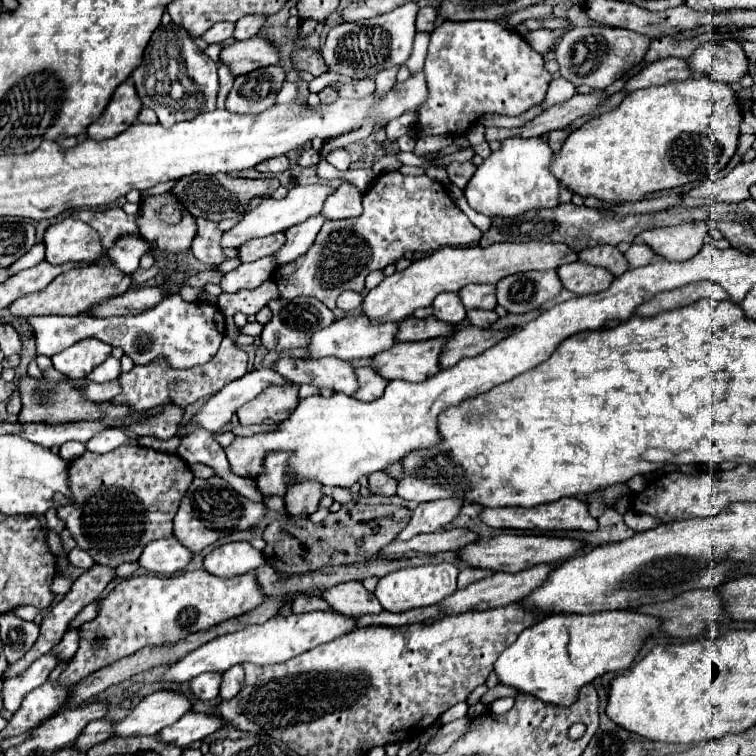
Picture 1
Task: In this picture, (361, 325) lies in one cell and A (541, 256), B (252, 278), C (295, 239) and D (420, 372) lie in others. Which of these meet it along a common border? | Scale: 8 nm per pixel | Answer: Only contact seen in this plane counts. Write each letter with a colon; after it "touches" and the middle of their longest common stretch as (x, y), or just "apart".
A: touches (376, 322)
B: apart
C: apart
D: touches (383, 350)

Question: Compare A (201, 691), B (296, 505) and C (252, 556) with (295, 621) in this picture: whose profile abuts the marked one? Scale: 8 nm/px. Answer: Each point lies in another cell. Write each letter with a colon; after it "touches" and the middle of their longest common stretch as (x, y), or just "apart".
A: touches (206, 672)
B: apart
C: apart

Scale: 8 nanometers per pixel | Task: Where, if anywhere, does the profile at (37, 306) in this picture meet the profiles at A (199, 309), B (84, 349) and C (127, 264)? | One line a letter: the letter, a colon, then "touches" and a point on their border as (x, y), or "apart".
A: touches (56, 315)
B: apart
C: touches (119, 268)

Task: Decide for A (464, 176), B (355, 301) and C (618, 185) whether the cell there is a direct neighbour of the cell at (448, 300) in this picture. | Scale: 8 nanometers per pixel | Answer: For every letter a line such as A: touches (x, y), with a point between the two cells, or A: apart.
A: apart
B: apart
C: apart

